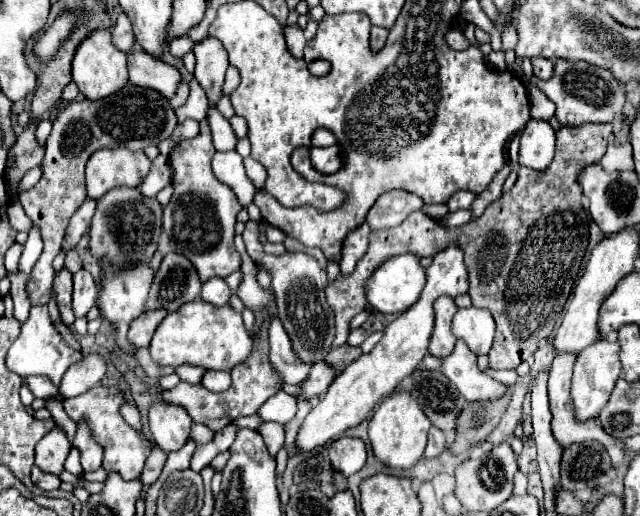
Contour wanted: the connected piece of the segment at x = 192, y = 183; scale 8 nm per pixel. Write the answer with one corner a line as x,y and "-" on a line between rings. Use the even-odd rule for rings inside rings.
204,118
200,120
200,134
196,138
182,140
170,152
174,194
164,206
164,234
170,238
170,248
192,260
200,280
210,280
212,276
226,278
228,274
240,270
240,256
232,240
236,214
242,210
242,204
238,202
234,190
214,176
210,166
214,152
208,120

